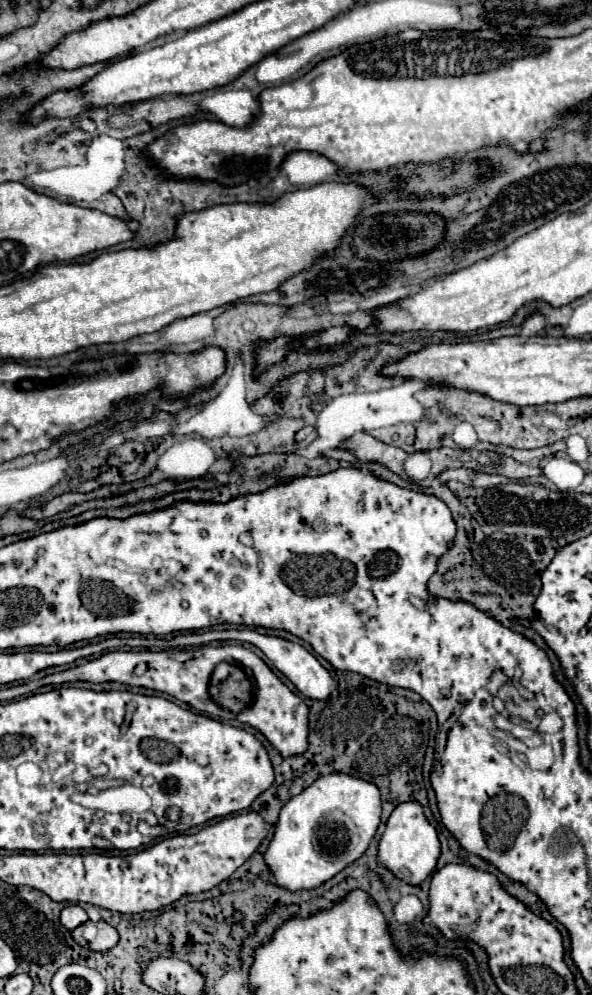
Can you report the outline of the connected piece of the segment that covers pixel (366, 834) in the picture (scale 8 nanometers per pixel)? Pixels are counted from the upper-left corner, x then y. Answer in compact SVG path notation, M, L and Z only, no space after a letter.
M330 773L316 779L280 811L274 839L264 855L276 885L300 891L332 879L368 849L380 825L380 813L382 799L374 783L348 773Z

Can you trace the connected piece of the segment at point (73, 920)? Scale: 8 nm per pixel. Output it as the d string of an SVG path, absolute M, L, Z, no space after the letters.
M68 905L68 907L64 907L62 913L60 913L60 921L62 921L62 925L64 925L68 931L72 931L72 929L76 929L78 925L82 925L82 923L88 921L88 913L86 913L80 905Z

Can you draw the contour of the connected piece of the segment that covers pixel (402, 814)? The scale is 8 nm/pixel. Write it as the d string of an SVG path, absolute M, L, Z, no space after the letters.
M420 801L400 803L392 811L386 823L386 831L380 839L380 847L378 847L380 863L388 867L404 883L420 885L434 871L438 857L440 857L440 839L438 839L436 829L426 819L422 803Z

